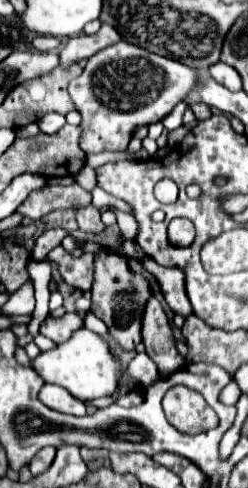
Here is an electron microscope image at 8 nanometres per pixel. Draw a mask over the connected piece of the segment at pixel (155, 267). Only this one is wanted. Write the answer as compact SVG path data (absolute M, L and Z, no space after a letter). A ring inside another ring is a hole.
M142 258L140 264L146 272L150 272L158 280L164 300L172 308L172 312L180 314L184 318L190 316L192 306L190 306L190 300L184 290L184 272L178 268L164 268L164 266L156 264L152 258Z

